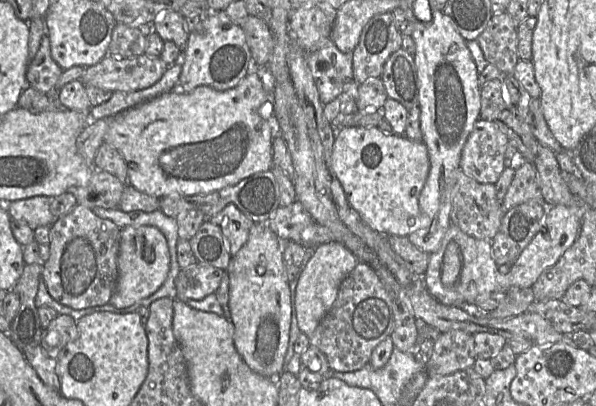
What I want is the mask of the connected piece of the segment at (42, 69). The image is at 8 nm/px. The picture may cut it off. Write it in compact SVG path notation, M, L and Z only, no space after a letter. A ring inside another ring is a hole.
M45 24L45 35L42 37L39 50L27 67L26 80L30 86L41 93L53 93L62 72L63 69L51 56L50 39Z

